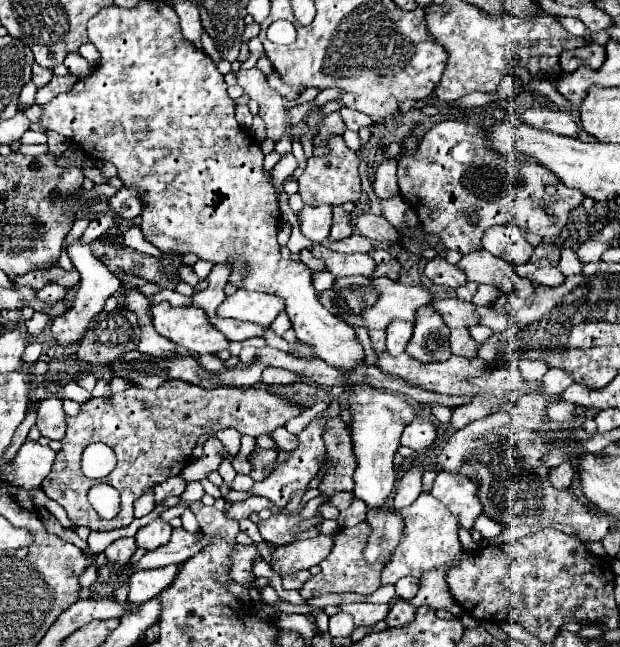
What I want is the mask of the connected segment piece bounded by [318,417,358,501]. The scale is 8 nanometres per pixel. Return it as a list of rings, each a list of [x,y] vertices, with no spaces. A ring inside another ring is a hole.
[[[340,417],[328,421],[328,433],[324,433],[324,441],[328,447],[328,461],[334,461],[334,465],[322,477],[318,489],[328,501],[336,491],[352,491],[352,475],[358,467],[358,461],[354,455],[348,425]]]

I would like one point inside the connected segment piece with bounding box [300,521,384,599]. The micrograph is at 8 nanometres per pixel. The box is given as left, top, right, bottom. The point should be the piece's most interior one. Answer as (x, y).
(344, 569)

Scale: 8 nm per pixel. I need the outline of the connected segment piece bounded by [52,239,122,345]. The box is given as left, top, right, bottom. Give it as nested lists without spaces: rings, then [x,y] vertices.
[[[78,239],[78,241],[68,245],[68,255],[70,255],[76,271],[80,273],[80,283],[78,283],[78,291],[76,291],[76,297],[74,297],[74,303],[72,303],[70,311],[66,311],[64,315],[56,317],[54,323],[52,323],[52,335],[54,335],[58,345],[72,345],[72,343],[80,341],[84,331],[88,329],[90,319],[96,313],[100,313],[104,303],[106,303],[106,299],[110,295],[114,295],[122,287],[120,279],[112,271],[108,271],[108,267],[92,253],[92,243],[82,243]]]

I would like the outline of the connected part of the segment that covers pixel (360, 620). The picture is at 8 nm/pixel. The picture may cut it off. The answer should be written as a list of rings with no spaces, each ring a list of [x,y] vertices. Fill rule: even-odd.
[[[350,603],[350,605],[340,605],[342,611],[350,613],[354,617],[356,625],[374,625],[378,621],[384,621],[390,605],[374,605],[374,603]]]

